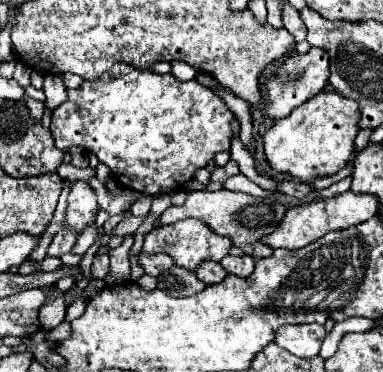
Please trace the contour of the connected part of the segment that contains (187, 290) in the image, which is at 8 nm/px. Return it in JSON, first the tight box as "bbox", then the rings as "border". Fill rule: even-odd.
{"bbox":[158,265,206,297],"border":[[[174,265],[164,275],[158,277],[158,287],[172,297],[190,297],[202,291],[206,283],[202,283],[194,271]]]}

